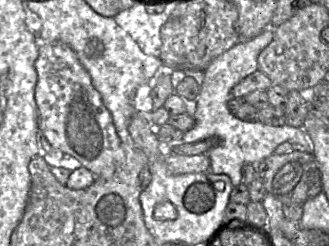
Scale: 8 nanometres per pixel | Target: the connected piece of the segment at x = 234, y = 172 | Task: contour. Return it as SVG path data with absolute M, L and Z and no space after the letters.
M272 27L266 28L259 35L248 41L239 41L209 63L206 69L202 72L202 84L195 102L188 102L188 111L186 113L193 116L195 120L194 126L189 131L184 132L182 139L162 145L165 150L168 150L173 146L196 142L208 137L218 137L219 145L210 149L207 153L210 160L209 171L213 174L227 175L230 178L233 187L236 187L241 183L241 168L243 165L258 164L272 155L275 148L284 142L291 143L293 145L293 150L313 154L313 143L302 127L293 127L287 124L283 126L270 126L259 121L242 121L232 115L228 109L228 101L231 98L235 98L231 97L232 88L246 76L258 70L258 56L260 52L272 41L273 29L274 28Z

